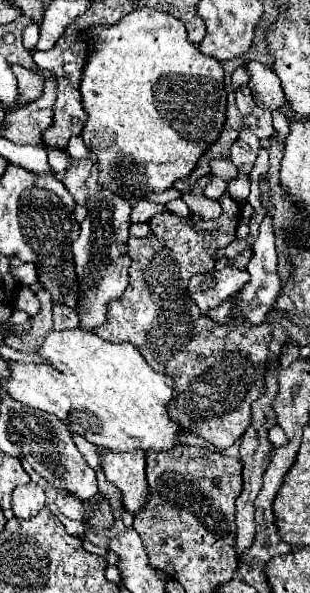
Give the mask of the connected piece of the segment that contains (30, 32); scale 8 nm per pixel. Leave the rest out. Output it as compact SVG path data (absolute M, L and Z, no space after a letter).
M28 25L26 29L24 29L24 47L30 51L30 53L34 53L36 49L36 43L38 43L38 25Z

